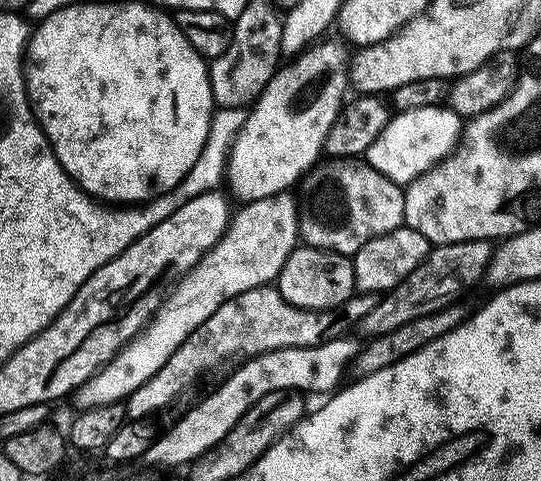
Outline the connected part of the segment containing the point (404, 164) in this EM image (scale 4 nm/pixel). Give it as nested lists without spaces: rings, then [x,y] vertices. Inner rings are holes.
[[[447,105],[392,114],[377,141],[369,145],[365,162],[367,166],[377,169],[377,173],[389,177],[389,181],[406,185],[446,159],[455,150],[464,128],[464,120]]]

